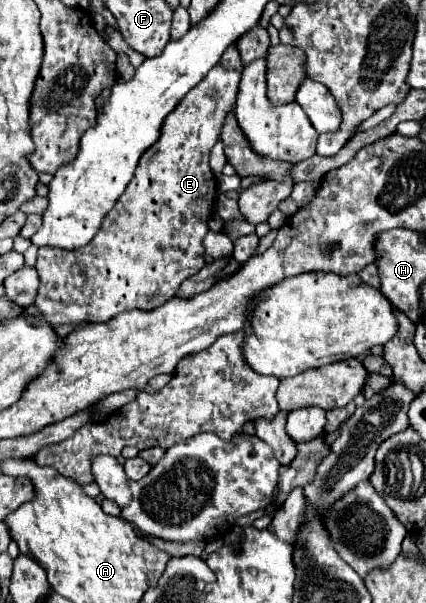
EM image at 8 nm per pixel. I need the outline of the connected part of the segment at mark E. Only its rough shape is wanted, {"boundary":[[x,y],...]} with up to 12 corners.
{"boundary":[[236,43],[100,231],[38,249],[54,325],[156,309],[204,267]]}

